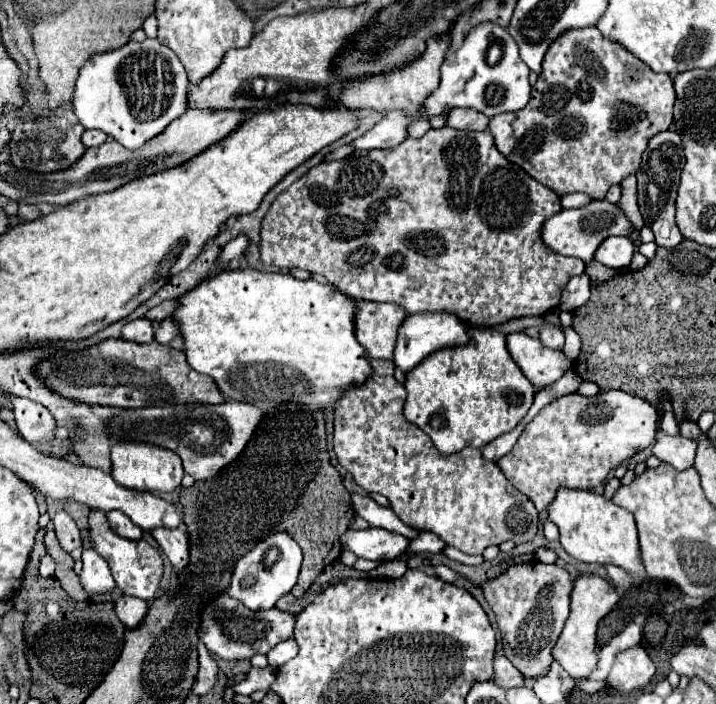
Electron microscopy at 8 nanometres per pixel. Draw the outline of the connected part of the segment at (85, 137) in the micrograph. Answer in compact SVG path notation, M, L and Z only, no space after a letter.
M86 130L86 132L82 134L82 142L84 142L86 148L100 146L100 144L104 144L106 140L108 140L108 136L106 136L104 132L100 132L100 130Z

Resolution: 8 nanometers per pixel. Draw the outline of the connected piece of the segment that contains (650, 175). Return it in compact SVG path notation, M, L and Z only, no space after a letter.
M666 130L656 134L644 156L642 156L642 168L638 168L636 178L638 178L638 206L644 218L644 224L652 228L656 236L656 244L664 248L674 248L676 244L682 242L682 234L674 222L674 200L676 200L676 190L678 190L678 180L680 180L680 168L684 166L684 148L680 134Z

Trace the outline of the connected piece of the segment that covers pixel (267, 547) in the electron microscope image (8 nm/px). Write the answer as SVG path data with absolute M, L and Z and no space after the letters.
M276 532L260 540L256 548L246 552L234 566L232 580L228 586L228 594L252 610L268 610L274 608L276 600L292 590L296 584L298 572L302 564L302 550L286 532Z

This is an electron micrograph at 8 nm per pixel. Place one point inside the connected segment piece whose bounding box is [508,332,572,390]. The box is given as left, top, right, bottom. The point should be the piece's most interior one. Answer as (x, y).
(542, 366)

